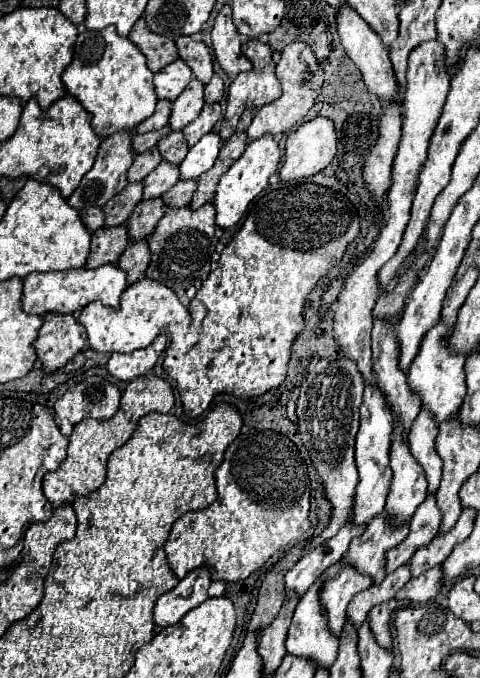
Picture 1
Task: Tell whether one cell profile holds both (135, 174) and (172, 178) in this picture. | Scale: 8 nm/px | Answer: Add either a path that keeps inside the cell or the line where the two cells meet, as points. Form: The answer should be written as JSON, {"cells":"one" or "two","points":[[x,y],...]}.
{"cells":"two","points":[[142,182],[152,171],[154,171],[156,167],[158,167],[158,165],[161,162],[163,162]]}

